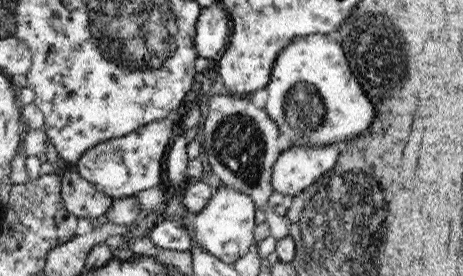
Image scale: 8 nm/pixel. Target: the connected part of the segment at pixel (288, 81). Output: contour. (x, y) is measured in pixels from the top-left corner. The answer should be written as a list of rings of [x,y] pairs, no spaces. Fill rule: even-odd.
[[[322,34],[293,41],[294,45],[277,57],[272,80],[265,88],[269,99],[264,109],[277,122],[281,134],[290,137],[292,145],[326,147],[334,143],[343,145],[368,131],[377,113],[350,69],[344,46],[334,43],[330,35]]]

